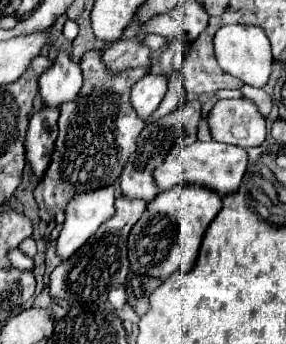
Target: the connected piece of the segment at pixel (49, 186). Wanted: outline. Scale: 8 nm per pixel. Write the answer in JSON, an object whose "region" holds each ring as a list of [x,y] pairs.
{"region":[[[96,49],[82,55],[80,69],[84,75],[82,91],[78,93],[78,99],[60,107],[60,135],[56,139],[52,163],[34,189],[40,219],[46,223],[54,221],[56,211],[64,211],[74,195],[116,183],[122,167],[134,153],[140,131],[144,129],[144,121],[130,105],[130,87],[146,75],[144,67],[114,73],[102,61],[102,51]]]}

